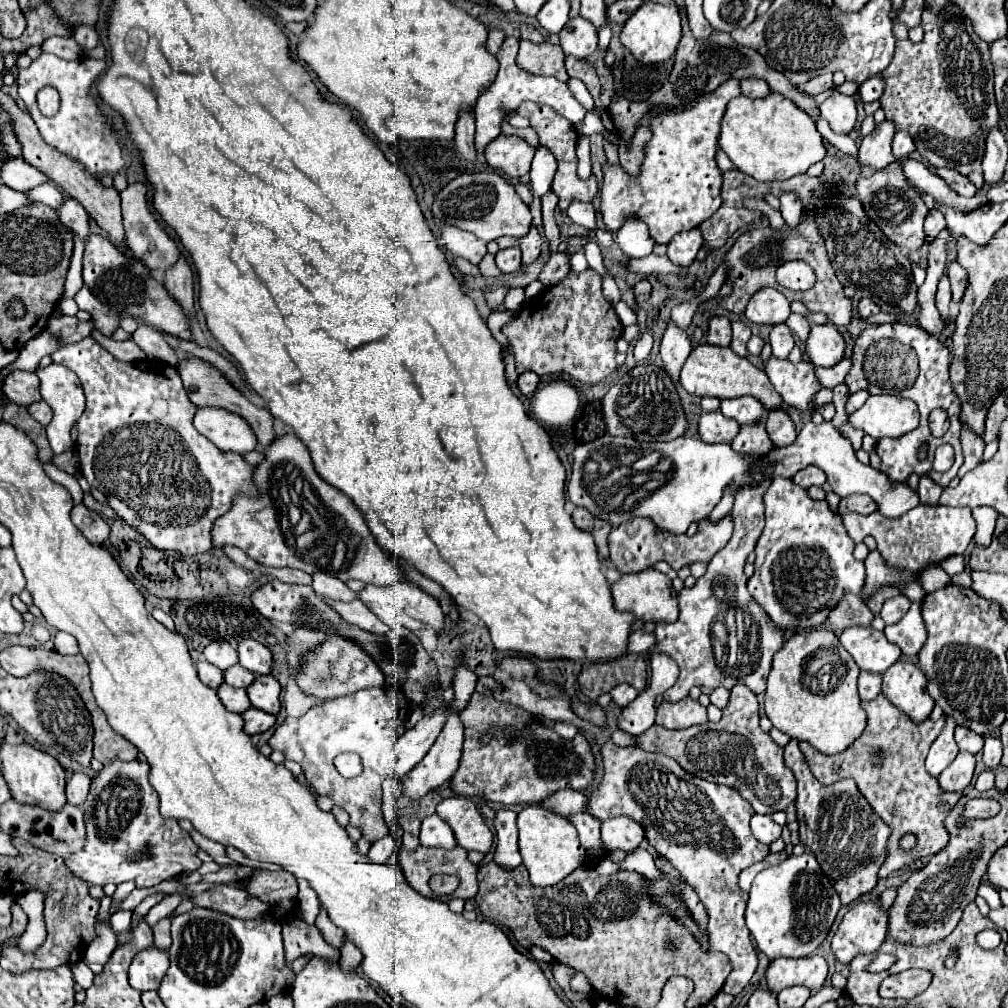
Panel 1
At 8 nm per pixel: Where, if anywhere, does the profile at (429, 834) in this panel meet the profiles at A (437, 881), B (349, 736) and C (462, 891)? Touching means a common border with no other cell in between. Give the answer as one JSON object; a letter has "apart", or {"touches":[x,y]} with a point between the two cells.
{"A":"apart","B":"apart","C":{"touches":[438,847]}}

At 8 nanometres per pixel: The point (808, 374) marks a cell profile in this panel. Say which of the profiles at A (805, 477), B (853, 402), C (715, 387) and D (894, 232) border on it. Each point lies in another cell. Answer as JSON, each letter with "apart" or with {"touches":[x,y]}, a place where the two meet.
{"A":"apart","B":"apart","C":{"touches":[774,387]},"D":"apart"}

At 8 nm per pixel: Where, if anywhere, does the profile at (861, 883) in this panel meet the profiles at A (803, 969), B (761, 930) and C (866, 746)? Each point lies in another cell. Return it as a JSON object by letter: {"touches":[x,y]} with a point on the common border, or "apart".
{"A":"apart","B":{"touches":[825,874]},"C":{"touches":[860,792]}}

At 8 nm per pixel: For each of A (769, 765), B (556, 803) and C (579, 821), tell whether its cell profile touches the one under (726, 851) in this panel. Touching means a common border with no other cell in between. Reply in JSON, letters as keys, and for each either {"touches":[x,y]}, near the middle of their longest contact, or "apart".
{"A":{"touches":[690,773]},"B":{"touches":[585,802]},"C":{"touches":[593,816]}}

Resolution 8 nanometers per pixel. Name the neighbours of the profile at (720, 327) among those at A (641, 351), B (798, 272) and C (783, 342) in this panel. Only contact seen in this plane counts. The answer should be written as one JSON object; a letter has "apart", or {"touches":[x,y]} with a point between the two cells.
{"A":"apart","B":"apart","C":"apart"}

